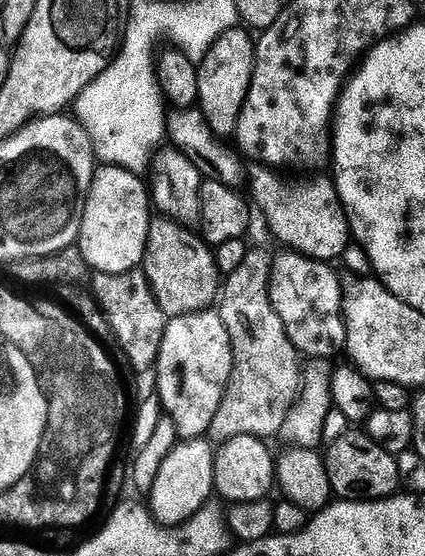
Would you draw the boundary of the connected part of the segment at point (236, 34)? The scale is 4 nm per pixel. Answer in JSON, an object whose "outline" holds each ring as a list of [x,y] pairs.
{"outline":[[[240,25],[222,32],[210,45],[204,59],[199,60],[196,68],[200,98],[198,109],[204,114],[204,119],[210,125],[212,132],[221,137],[230,137],[235,134],[240,109],[248,96],[250,81],[256,68],[256,43],[251,37],[253,38]]]}

